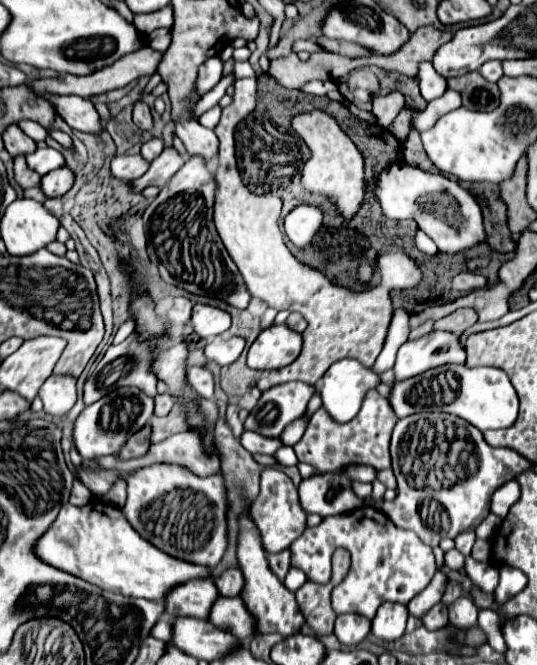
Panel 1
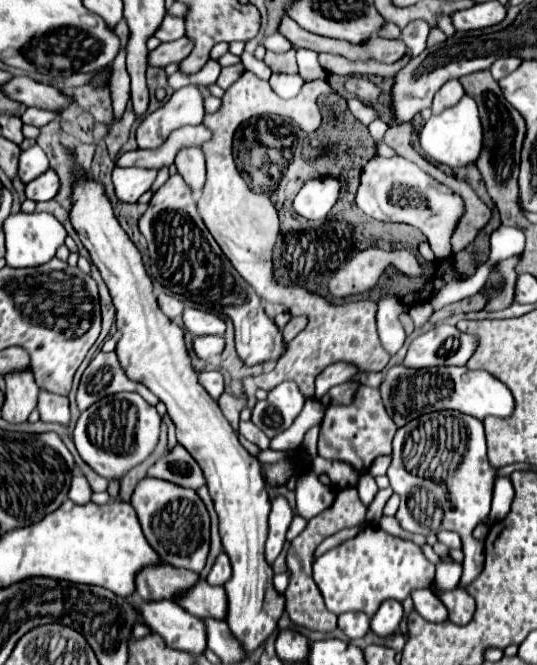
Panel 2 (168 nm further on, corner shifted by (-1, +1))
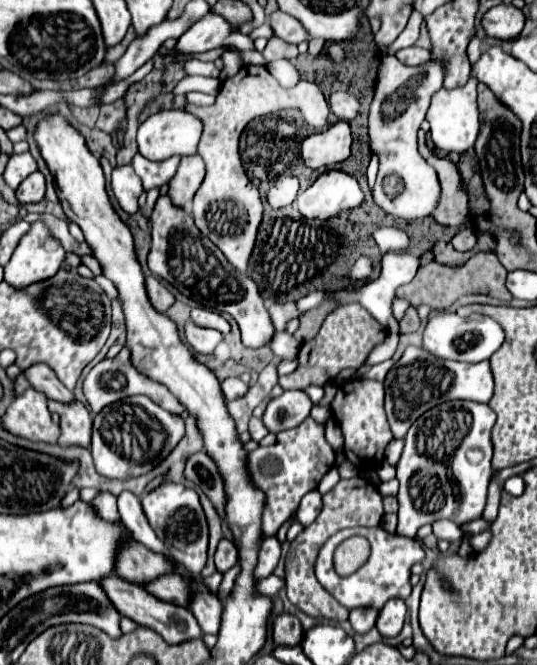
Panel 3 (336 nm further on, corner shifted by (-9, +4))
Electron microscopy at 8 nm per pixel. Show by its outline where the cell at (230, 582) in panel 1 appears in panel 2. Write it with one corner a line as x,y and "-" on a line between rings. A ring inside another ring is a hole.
220,552
206,580
208,580
210,584
218,586
218,584
224,584
230,576
232,576
232,566
230,566
230,560
228,560
228,556
226,556
224,552

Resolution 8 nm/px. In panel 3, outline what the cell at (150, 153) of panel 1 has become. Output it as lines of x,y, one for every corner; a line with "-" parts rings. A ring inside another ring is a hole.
184,107
180,109
166,109
150,115
140,127
138,127
138,149
140,153
150,161
162,161
172,155
194,155
196,145
202,135
202,121
198,121
196,115
188,113

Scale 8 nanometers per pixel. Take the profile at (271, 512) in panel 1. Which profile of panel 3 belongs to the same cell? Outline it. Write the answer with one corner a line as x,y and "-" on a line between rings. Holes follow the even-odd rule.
276,535
266,537
266,539
262,541
260,559
258,559
258,565
256,565
256,571
254,571
258,579
268,577
268,575
276,569
278,561
280,561
280,551
282,551
282,543
278,541

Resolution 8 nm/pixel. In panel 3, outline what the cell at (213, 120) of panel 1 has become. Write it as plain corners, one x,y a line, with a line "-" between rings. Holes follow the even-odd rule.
136,153
132,159
134,171
138,173
138,177
142,177
146,191
152,187
162,187
164,183
168,183
176,173
178,163
180,163
180,157
176,157
176,155
170,159
164,159
164,161
150,161
150,159
142,157
140,153

